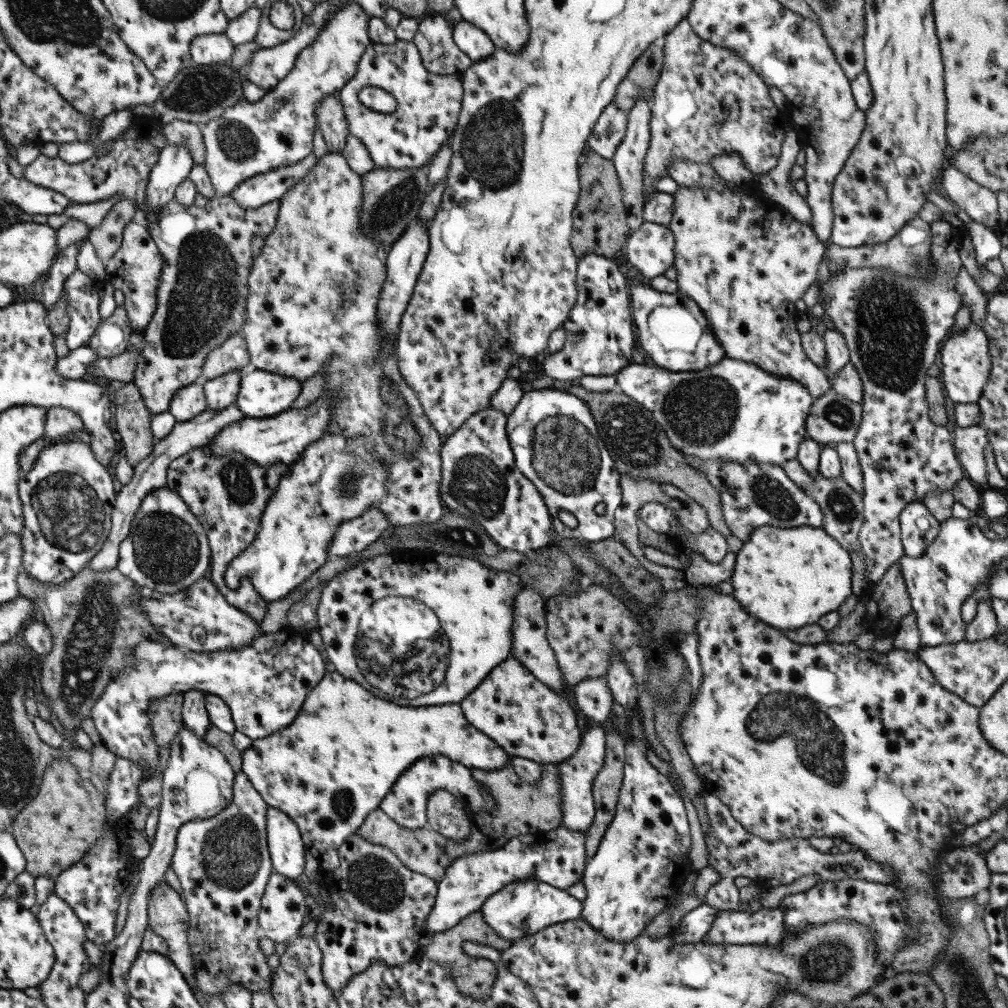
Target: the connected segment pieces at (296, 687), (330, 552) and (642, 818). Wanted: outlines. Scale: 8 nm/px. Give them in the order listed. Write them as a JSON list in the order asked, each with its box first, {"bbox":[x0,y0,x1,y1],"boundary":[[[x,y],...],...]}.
[{"bbox":[90,629,325,780],"boundary":[[[290,629],[272,634],[257,634],[257,637],[253,637],[245,647],[231,651],[195,652],[176,648],[161,641],[143,639],[135,645],[131,660],[133,660],[131,665],[125,665],[119,673],[115,673],[105,683],[101,695],[91,707],[90,718],[99,734],[97,742],[114,756],[127,758],[139,770],[147,770],[145,775],[147,780],[153,774],[157,774],[157,758],[159,758],[157,744],[153,741],[147,716],[147,704],[150,704],[151,700],[159,700],[169,694],[191,690],[215,695],[229,707],[235,731],[241,732],[252,741],[269,736],[289,725],[301,710],[301,703],[309,693],[309,689],[315,687],[325,673],[323,660],[317,650],[305,637]]]},{"bbox":[325,507,389,557],"boundary":[[[376,507],[367,508],[361,515],[337,525],[329,547],[325,547],[327,557],[362,551],[377,539],[382,530],[387,531],[388,526],[389,522],[381,510]]]},{"bbox":[579,706,693,941],"boundary":[[[633,706],[630,710],[627,710],[627,728],[629,728],[629,735],[624,740],[624,764],[622,770],[622,780],[620,784],[620,789],[617,797],[617,806],[614,812],[614,816],[611,822],[607,825],[605,833],[599,842],[597,851],[594,852],[594,856],[591,856],[586,860],[585,869],[583,872],[583,877],[581,878],[581,883],[586,891],[585,901],[582,903],[582,911],[579,917],[585,919],[593,929],[597,929],[601,935],[605,935],[608,939],[613,939],[617,941],[631,941],[633,937],[639,935],[639,933],[644,932],[646,924],[650,922],[659,912],[663,911],[665,907],[671,903],[673,897],[681,894],[681,885],[684,879],[693,875],[688,852],[690,851],[690,837],[689,837],[689,825],[687,825],[687,819],[685,818],[685,809],[681,797],[676,793],[675,789],[671,786],[667,777],[659,773],[653,766],[649,764],[646,760],[646,750],[649,749],[649,745],[645,740],[645,734],[643,732],[642,722],[641,722],[641,712],[639,707]]]}]

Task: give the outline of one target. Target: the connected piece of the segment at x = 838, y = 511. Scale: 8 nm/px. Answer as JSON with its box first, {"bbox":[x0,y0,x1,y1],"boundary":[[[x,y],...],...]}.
{"bbox":[781,458,863,553],"boundary":[[[796,458],[784,462],[781,466],[786,477],[791,480],[799,489],[811,497],[821,509],[823,515],[823,530],[832,536],[847,552],[862,553],[859,539],[857,539],[857,532],[861,528],[863,522],[863,506],[862,499],[859,494],[855,493],[842,479],[841,476],[837,478],[823,478],[820,473],[811,478],[805,468],[801,468]]]}

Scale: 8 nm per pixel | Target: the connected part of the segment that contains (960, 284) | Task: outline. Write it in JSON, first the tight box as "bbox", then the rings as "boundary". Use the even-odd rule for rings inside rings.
{"bbox":[955,266,988,328],"boundary":[[[961,266],[959,274],[955,275],[955,292],[960,296],[961,304],[969,307],[971,323],[983,328],[983,317],[985,317],[988,299],[965,271],[965,267]]]}

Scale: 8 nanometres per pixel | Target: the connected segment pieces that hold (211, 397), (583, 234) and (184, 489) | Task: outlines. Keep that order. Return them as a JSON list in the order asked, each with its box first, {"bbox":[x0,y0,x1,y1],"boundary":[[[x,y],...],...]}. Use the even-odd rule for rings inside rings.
[{"bbox":[202,371,241,412],"boundary":[[[240,371],[228,372],[224,376],[202,382],[207,411],[220,412],[229,405],[234,404],[237,398],[241,373]]]},{"bbox":[569,152,629,260],"boundary":[[[589,152],[585,156],[585,162],[578,165],[578,185],[578,197],[571,213],[572,231],[569,242],[572,252],[577,259],[586,253],[596,253],[613,260],[615,252],[623,249],[629,229],[625,223],[622,194],[612,162]]]},{"bbox":[165,447,287,624],"boundary":[[[197,447],[171,460],[166,470],[165,486],[187,504],[189,512],[196,516],[206,534],[211,552],[208,570],[211,583],[217,587],[227,604],[231,604],[239,612],[245,612],[257,624],[265,614],[265,600],[257,596],[253,584],[247,578],[240,578],[235,585],[228,586],[223,576],[228,564],[251,544],[267,500],[276,492],[279,478],[286,469],[287,465],[284,464],[271,464],[269,468],[261,468],[239,452],[229,452],[215,458],[205,448]]]}]

